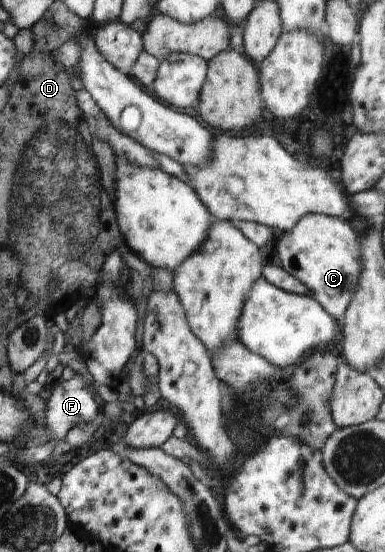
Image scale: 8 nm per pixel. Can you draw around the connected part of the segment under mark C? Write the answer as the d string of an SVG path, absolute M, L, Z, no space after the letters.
M308 214L296 227L285 231L275 245L276 262L308 287L312 297L329 314L343 319L360 275L360 246L356 224L324 214Z

